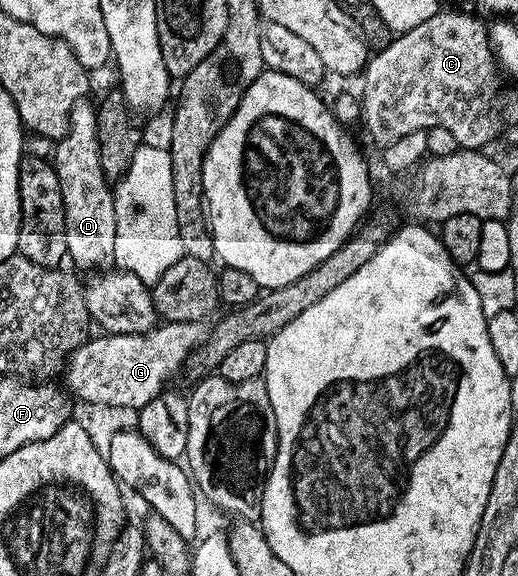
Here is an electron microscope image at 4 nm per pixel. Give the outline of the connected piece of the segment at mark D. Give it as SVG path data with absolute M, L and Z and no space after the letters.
M80 102L71 109L71 114L67 117L67 133L54 145L53 163L57 170L57 178L61 178L61 198L65 206L65 242L70 263L75 263L76 269L107 270L115 264L113 250L113 245L117 243L115 194L112 185L105 178L105 170L101 168L101 150L97 142L97 118L95 117L97 108L94 103L87 103Z

